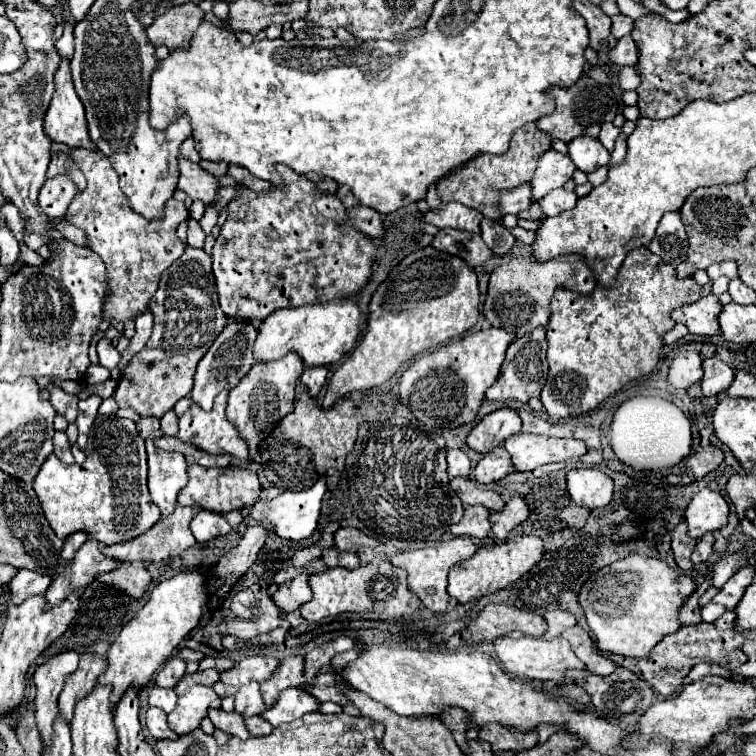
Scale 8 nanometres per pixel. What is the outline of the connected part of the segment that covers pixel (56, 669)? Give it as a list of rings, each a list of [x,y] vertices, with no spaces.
[[[74,649],[62,651],[42,663],[34,673],[36,683],[36,723],[44,745],[48,745],[48,731],[52,731],[52,719],[58,711],[58,695],[64,685],[64,677],[78,667],[78,653]]]

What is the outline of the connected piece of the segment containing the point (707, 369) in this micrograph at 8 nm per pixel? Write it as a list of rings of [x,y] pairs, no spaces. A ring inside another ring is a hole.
[[[716,357],[704,359],[702,367],[704,367],[704,377],[700,385],[702,385],[702,393],[708,397],[724,393],[734,379],[734,369]]]

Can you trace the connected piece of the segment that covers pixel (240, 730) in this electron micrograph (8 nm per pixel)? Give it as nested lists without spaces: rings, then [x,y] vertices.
[[[210,709],[208,717],[210,717],[210,721],[214,723],[216,729],[222,729],[228,735],[236,735],[240,739],[248,739],[250,737],[248,729],[244,727],[244,717],[240,713],[236,713],[236,711],[228,713],[224,709]]]

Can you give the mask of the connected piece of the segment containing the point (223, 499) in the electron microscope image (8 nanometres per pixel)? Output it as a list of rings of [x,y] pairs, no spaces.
[[[188,465],[188,485],[178,493],[180,505],[200,505],[202,509],[212,509],[220,513],[228,513],[232,509],[242,509],[244,505],[256,503],[260,497],[260,481],[258,475],[244,467],[202,467]]]

